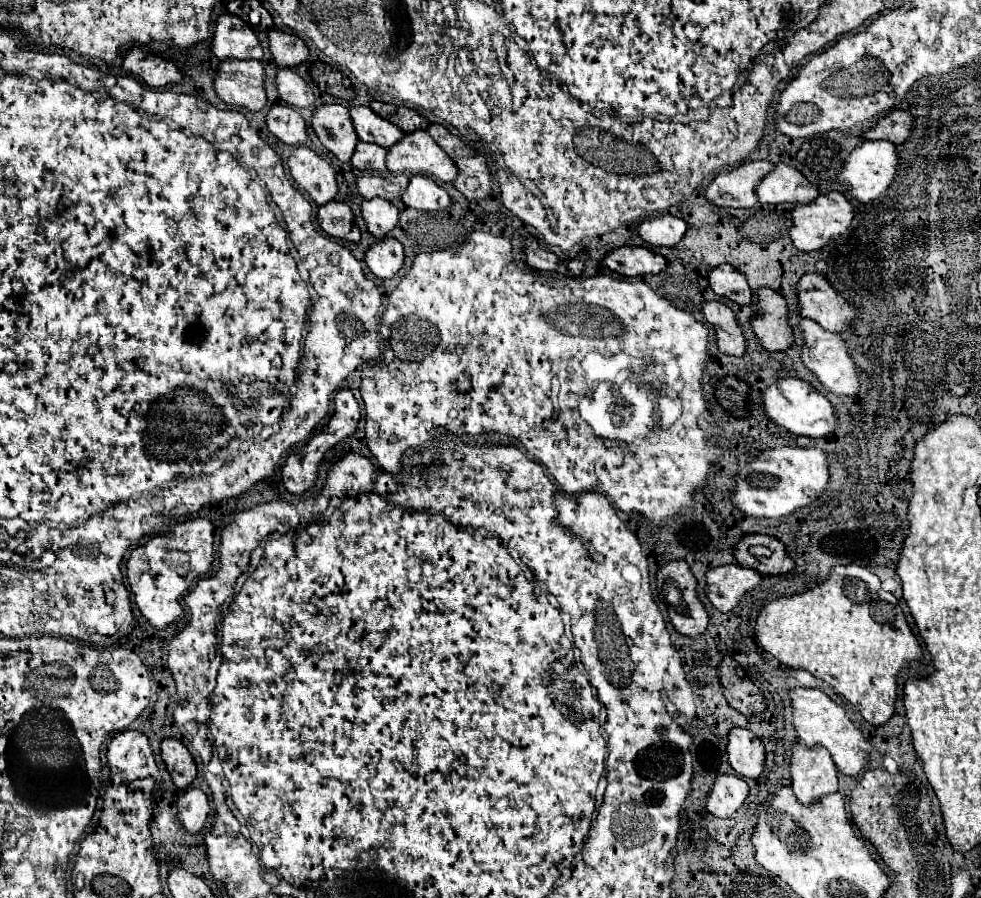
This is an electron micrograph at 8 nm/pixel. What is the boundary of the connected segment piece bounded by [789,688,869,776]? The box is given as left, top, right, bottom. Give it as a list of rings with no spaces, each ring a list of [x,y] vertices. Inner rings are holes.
[[[793,688],[789,690],[791,706],[793,706],[793,726],[797,732],[797,738],[807,746],[821,744],[831,752],[831,758],[835,766],[847,774],[847,776],[857,776],[865,772],[867,758],[869,754],[859,748],[859,742],[863,740],[863,734],[855,728],[855,724],[849,720],[845,710],[837,706],[825,692],[817,688]]]

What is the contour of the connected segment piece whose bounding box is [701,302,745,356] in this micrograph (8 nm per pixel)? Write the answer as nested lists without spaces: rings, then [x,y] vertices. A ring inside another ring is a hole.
[[[705,302],[701,306],[701,312],[703,312],[705,320],[715,328],[719,352],[743,356],[745,338],[743,338],[741,328],[735,320],[735,314],[721,302]]]

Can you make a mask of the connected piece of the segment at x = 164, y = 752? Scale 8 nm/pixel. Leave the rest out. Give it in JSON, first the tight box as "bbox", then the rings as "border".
{"bbox":[161,738,197,788],"border":[[[165,738],[161,742],[161,758],[177,788],[187,788],[197,776],[197,766],[193,762],[193,756],[179,740]]]}

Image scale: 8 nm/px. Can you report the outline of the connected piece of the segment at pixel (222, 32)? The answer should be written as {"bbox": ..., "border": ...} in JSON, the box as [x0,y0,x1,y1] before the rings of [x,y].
{"bbox":[209,14,263,60],"border":[[[221,14],[215,20],[215,34],[211,40],[209,50],[219,58],[237,58],[237,60],[261,60],[263,50],[261,44],[251,30],[249,24],[245,24],[241,18],[233,14]]]}

